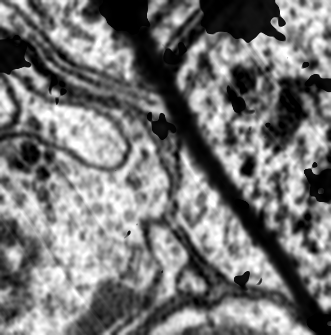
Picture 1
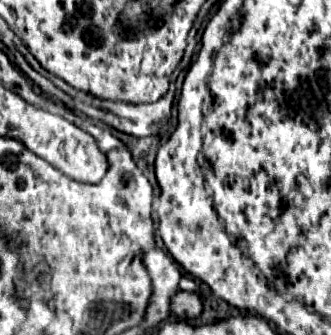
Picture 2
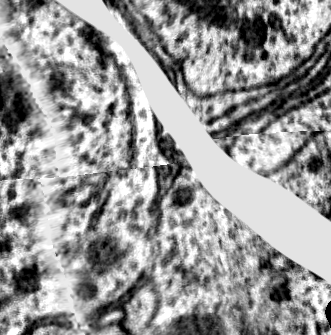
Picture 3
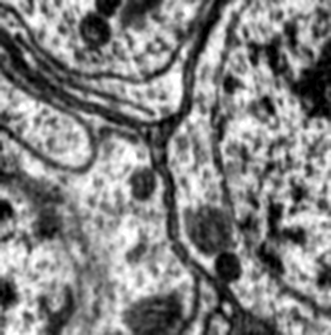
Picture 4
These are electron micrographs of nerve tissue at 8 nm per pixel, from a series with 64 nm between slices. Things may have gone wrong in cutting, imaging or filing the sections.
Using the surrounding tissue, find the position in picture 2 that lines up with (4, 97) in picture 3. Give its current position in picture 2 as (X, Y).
(322, 90)

